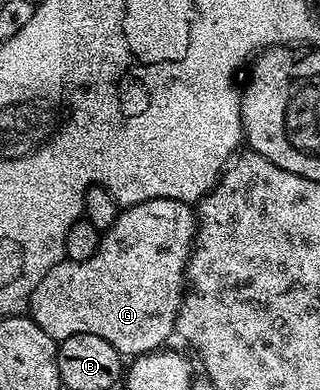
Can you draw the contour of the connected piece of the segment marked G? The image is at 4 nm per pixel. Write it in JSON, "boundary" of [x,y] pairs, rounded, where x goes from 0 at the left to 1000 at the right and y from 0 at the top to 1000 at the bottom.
{"boundary":[[[491,508],[391,531],[369,562],[316,603],[300,646],[275,667],[175,674],[113,728],[88,777],[88,813],[150,862],[184,879],[213,862],[284,856],[350,882],[384,913],[428,913],[500,900],[547,854],[556,792],[588,731],[581,687],[606,636],[606,592],[619,585],[613,538],[597,521]]]}

